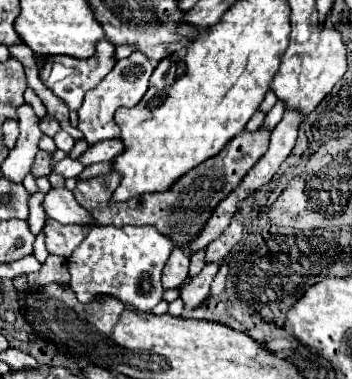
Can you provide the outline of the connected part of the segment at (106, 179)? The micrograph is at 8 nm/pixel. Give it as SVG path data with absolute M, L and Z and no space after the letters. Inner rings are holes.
M258 129L254 133L248 133L248 131L240 133L238 137L234 137L234 141L230 141L230 145L226 145L226 149L222 149L222 153L218 153L216 157L210 157L210 161L202 165L196 165L194 169L184 173L168 191L162 191L162 193L146 193L142 197L134 197L124 203L114 203L112 193L116 191L120 183L118 171L110 171L106 175L98 175L90 179L78 179L78 185L72 193L76 201L90 213L92 217L90 227L152 225L160 233L170 237L176 247L186 249L206 227L216 205L238 187L238 183L250 171L250 167L254 167L254 163L266 153L268 139L270 139L270 133L264 129Z

